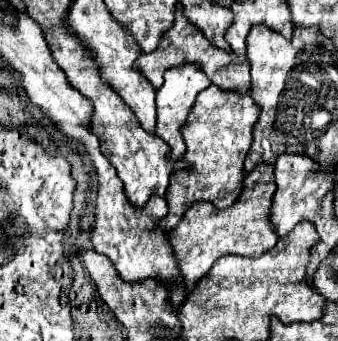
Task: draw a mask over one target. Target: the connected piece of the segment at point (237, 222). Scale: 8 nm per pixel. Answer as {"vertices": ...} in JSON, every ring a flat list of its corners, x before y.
{"vertices":[[268,163,258,165,252,173,246,175,242,183,242,191,238,201,228,209,216,209,212,203,194,203,172,229,172,249,176,251,176,263,180,263,180,275,184,279,184,289,190,293,194,285,210,271,214,261,222,255,244,255,244,257,260,257,268,249,272,249,278,237,270,229,270,201,276,191,274,183,274,167]]}

